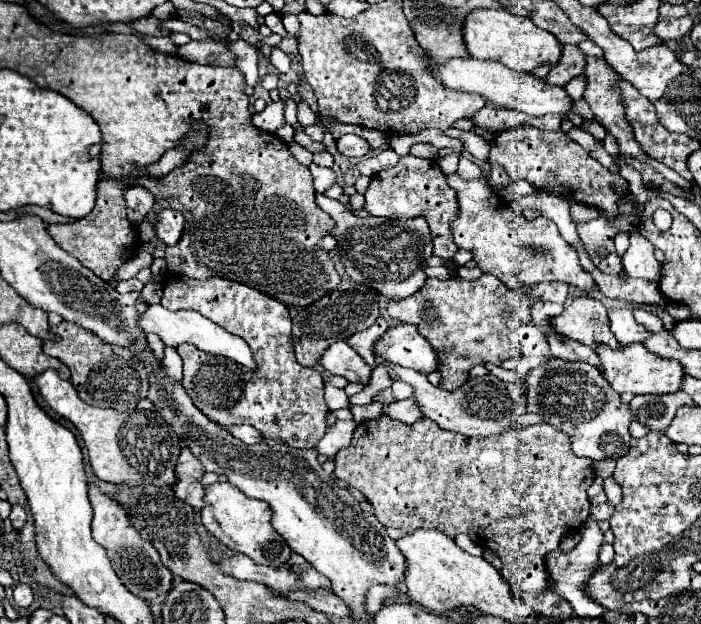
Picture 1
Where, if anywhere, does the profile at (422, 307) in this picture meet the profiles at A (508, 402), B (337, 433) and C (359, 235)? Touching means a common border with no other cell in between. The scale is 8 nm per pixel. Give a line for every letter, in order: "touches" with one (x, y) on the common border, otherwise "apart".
A: touches (455, 389)
B: apart
C: touches (412, 294)

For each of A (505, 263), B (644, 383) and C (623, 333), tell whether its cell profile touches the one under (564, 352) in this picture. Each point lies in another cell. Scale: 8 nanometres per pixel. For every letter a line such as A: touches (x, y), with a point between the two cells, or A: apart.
A: apart
B: touches (598, 357)
C: apart

